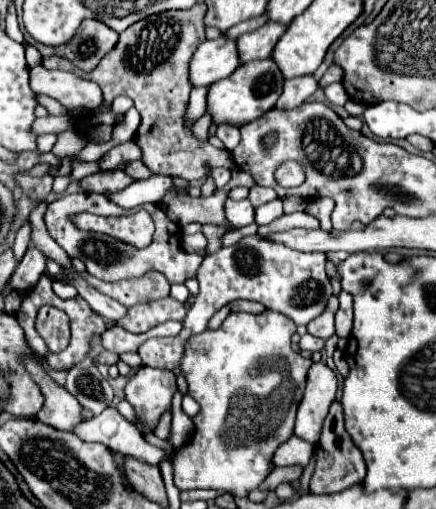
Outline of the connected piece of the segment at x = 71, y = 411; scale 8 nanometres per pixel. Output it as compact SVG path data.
M24 357L22 365L44 395L44 407L36 415L36 419L46 425L54 425L54 429L72 431L74 425L80 423L82 411L82 405L76 401L76 397L72 397L62 385L58 385L36 359Z

